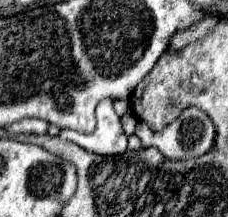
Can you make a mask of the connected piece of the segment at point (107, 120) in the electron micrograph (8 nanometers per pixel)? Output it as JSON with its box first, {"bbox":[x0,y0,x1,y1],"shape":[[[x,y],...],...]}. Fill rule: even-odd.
{"bbox":[60,98,128,156],"shape":[[[104,98],[98,104],[96,120],[98,120],[98,124],[96,124],[96,130],[92,134],[82,134],[76,130],[62,130],[60,138],[70,140],[88,152],[94,152],[94,154],[112,156],[112,154],[126,152],[128,138],[122,132],[120,116],[112,108],[112,98]]]}

